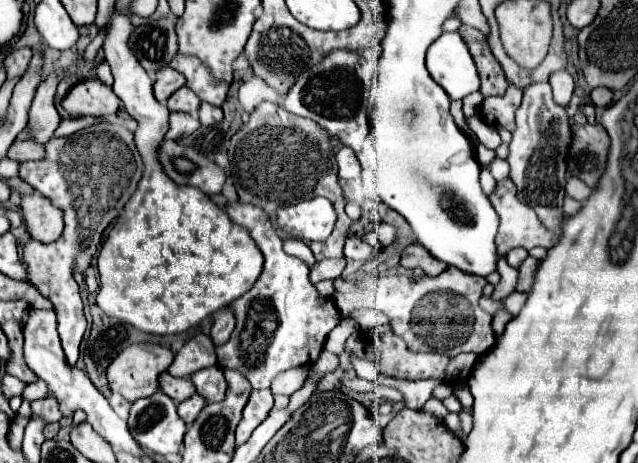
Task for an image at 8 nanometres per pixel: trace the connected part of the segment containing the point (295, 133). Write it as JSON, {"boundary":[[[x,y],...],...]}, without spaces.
{"boundary":[[[263,101],[251,113],[249,123],[245,123],[231,139],[229,145],[229,161],[231,161],[231,179],[243,203],[257,205],[269,213],[271,223],[275,221],[275,209],[287,203],[299,203],[307,197],[323,195],[329,197],[337,209],[337,223],[333,231],[333,239],[325,241],[325,249],[319,249],[319,243],[309,243],[315,251],[315,259],[323,261],[327,257],[343,257],[343,245],[347,239],[347,231],[353,225],[353,219],[345,213],[345,197],[337,183],[337,163],[335,153],[329,145],[327,131],[319,129],[313,121],[287,113],[279,105],[271,101]]]}

